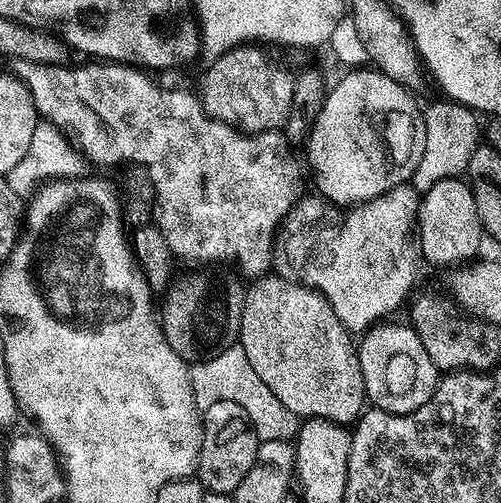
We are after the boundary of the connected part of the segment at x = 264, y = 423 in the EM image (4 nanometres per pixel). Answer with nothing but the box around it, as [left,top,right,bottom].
[190,345,300,442]

